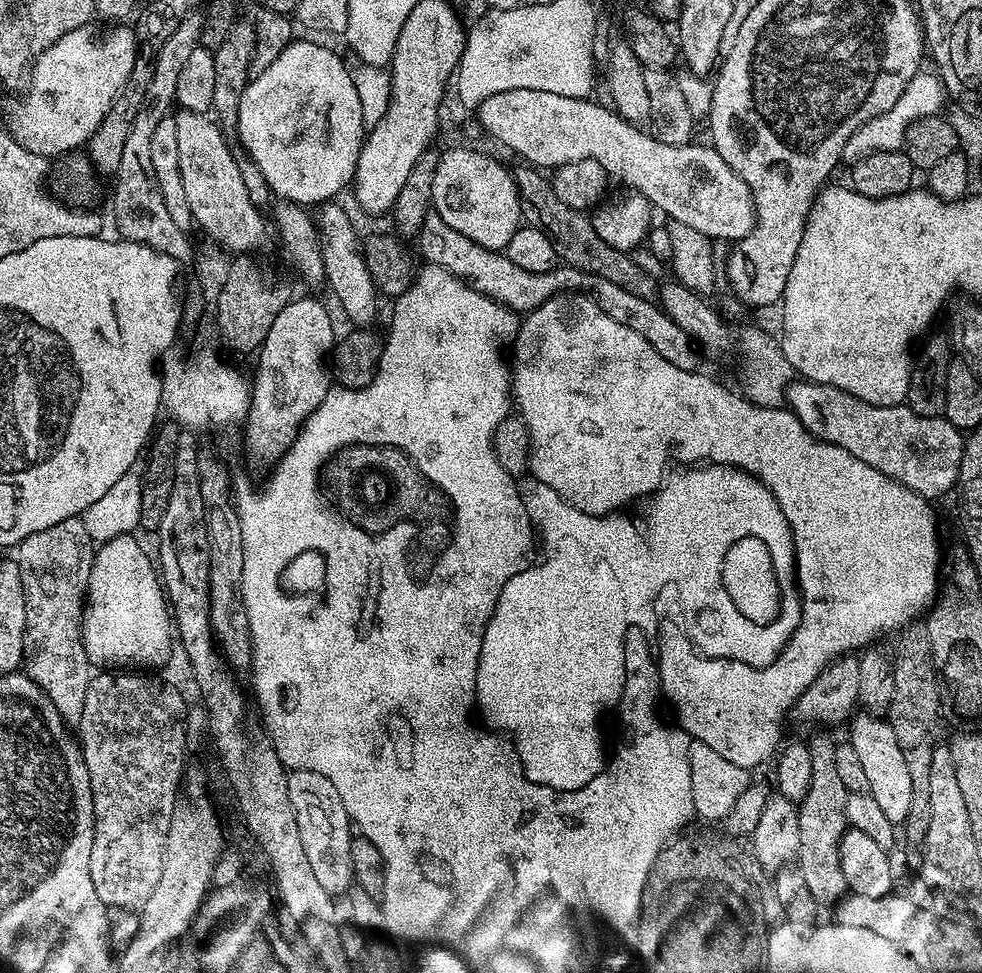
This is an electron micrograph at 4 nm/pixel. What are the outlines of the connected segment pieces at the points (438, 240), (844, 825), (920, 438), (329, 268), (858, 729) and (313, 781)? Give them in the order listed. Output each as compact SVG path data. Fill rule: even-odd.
M430 214L425 220L420 235L418 245L420 252L425 256L429 265L437 268L445 268L450 274L454 274L458 279L463 280L465 284L471 286L475 292L481 292L483 296L489 296L498 304L503 304L506 308L511 308L517 314L527 314L533 312L538 306L542 306L551 300L553 296L561 294L572 294L577 290L587 290L595 299L600 301L602 310L614 318L622 326L630 326L630 330L638 330L666 358L666 362L674 362L678 370L687 372L697 371L696 364L697 345L692 337L664 313L655 299L638 294L630 294L622 286L614 286L614 282L604 280L601 276L591 276L588 272L581 272L579 268L569 268L567 266L557 266L551 268L549 272L531 272L522 270L522 266L514 266L510 258L503 251L492 252L488 248L478 246L470 242L458 230L446 226L442 218L435 214ZM584 287L584 288L580 288Z
M816 736L810 740L813 756L809 789L804 799L799 801L798 814L798 854L794 864L802 870L810 894L814 894L817 905L835 905L848 892L846 874L842 874L840 843L850 825L846 814L848 791L842 786L842 777L834 762L837 741L828 736Z
M797 379L789 384L786 393L786 404L791 412L800 419L804 429L811 436L824 440L827 444L842 446L854 458L862 458L874 470L886 474L891 480L898 480L920 496L935 498L943 492L951 493L956 486L958 466L962 462L965 433L955 428L943 415L919 416L913 408L904 404L894 406L874 406L870 402L862 402L854 398L854 394L846 394L834 386L815 384L813 380Z
M334 200L325 201L317 207L314 214L325 268L324 280L330 284L341 308L349 320L354 322L352 324L364 328L377 319L380 294L365 264L360 237L358 238L347 212L336 203L338 202Z
M856 714L851 717L850 742L854 746L854 751L858 753L859 760L862 761L862 770L866 773L868 783L867 793L874 798L874 802L878 802L879 808L884 811L886 818L890 818L892 824L903 825L906 814L910 814L910 801L914 790L906 767L906 757L898 747L898 734L894 734L894 730L883 715L863 715Z
M301 768L289 771L288 793L290 806L294 806L294 818L298 822L298 834L302 838L302 850L306 850L306 859L309 860L310 867L314 869L318 882L326 889L326 894L334 898L343 897L354 884L350 862L350 842L354 835L354 825L348 818L346 806L342 806L342 797L338 795L338 790L334 790L330 778L322 778L322 774L314 770Z

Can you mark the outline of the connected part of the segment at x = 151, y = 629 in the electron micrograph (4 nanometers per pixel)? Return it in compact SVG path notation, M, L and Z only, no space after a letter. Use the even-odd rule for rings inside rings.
M129 534L108 540L95 549L88 579L88 595L84 606L84 621L80 624L84 652L89 665L100 665L106 670L156 670L172 656L174 621L170 605L158 575L157 565L144 553L135 535Z

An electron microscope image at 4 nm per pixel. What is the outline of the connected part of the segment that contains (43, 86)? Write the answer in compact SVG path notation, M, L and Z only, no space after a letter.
M112 26L109 32L104 33L92 32L91 27L70 30L37 56L26 80L28 93L21 100L14 101L4 116L8 123L5 124L6 131L19 144L26 146L26 150L45 158L63 157L75 153L72 152L75 148L83 149L94 130L98 130L98 122L102 122L106 110L110 110L110 102L114 102L126 78L130 76L130 70L136 65L136 33L131 27L124 27L128 26Z

